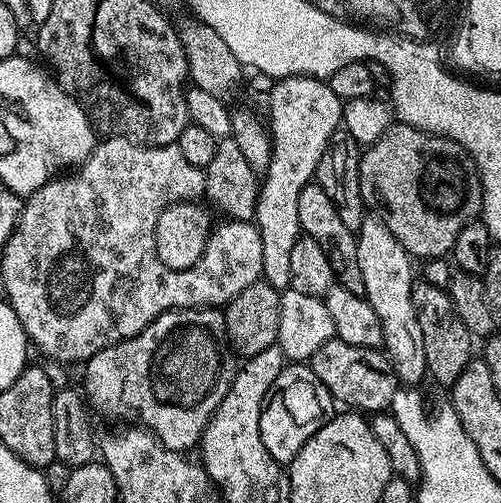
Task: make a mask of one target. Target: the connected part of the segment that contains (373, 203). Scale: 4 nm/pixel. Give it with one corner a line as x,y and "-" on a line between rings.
394,123
373,145
367,146
359,158
360,190
365,206
375,211
386,227
390,227
390,235
402,243
408,256
413,259
451,254
454,239
458,239
458,231
481,216
484,192
480,172
476,170
471,155
449,137
427,133
412,125

